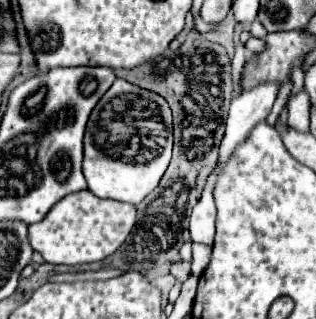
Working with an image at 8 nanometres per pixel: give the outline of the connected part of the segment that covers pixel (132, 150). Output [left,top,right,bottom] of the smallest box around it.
[84,78,172,204]

